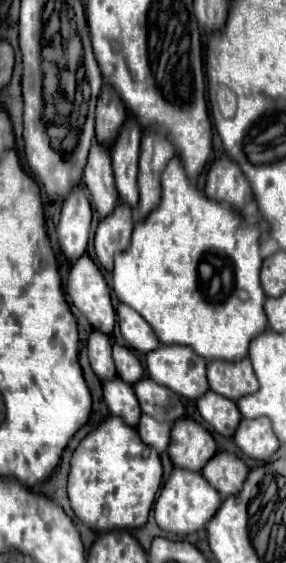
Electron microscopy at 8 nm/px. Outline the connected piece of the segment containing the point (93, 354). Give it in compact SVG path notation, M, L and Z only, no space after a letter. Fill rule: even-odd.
M92 330L88 338L88 358L92 370L102 382L116 376L114 362L112 362L112 340L108 334L100 330Z

